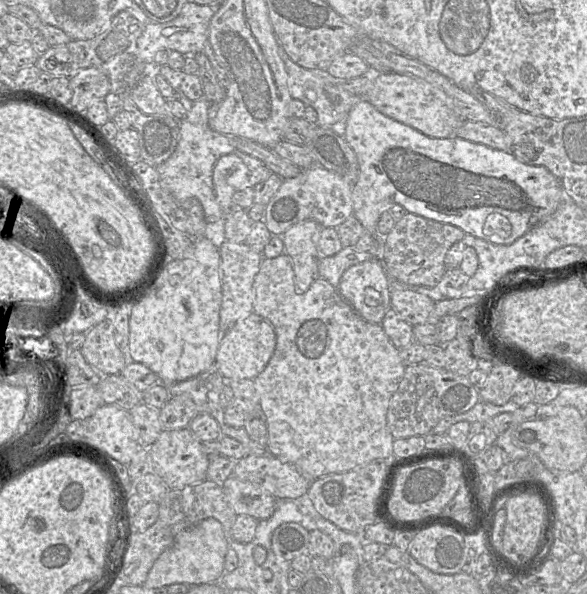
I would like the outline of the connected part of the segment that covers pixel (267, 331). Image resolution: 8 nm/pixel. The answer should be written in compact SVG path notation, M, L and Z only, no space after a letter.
M250 313L239 319L222 337L214 362L226 380L255 379L267 366L276 347L273 325L265 318Z

